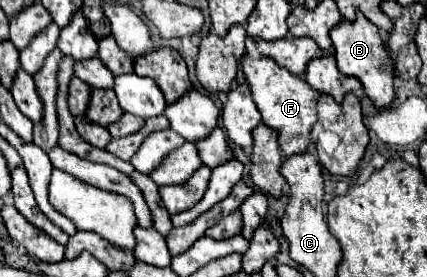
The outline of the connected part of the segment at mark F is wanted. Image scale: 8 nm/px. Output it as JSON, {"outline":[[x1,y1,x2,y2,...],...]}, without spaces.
{"outline":[[251,55,241,57,241,69,245,73,245,79,249,83,253,101,263,117,263,123,279,131,279,147,285,155,301,153,307,151,311,145,309,131,313,123,317,121,317,111,315,111,315,99,317,93,309,87,309,83,303,77,295,77,293,73,285,71,273,59,269,57,257,57,253,59]]}

